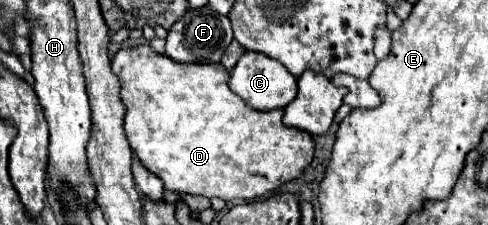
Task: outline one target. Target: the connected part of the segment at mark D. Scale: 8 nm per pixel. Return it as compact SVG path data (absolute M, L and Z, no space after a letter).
M128 46L118 50L112 56L112 70L122 80L122 102L126 106L126 136L132 144L132 150L136 158L154 172L162 182L166 190L178 192L178 194L200 194L206 198L222 198L222 200L252 200L256 196L264 196L266 192L282 186L288 180L294 180L300 176L300 172L312 162L314 158L314 140L308 132L298 132L298 128L286 128L282 124L282 110L254 110L250 108L238 94L234 94L228 88L228 72L222 68L222 64L180 64L170 60L166 54L154 52L150 46Z

